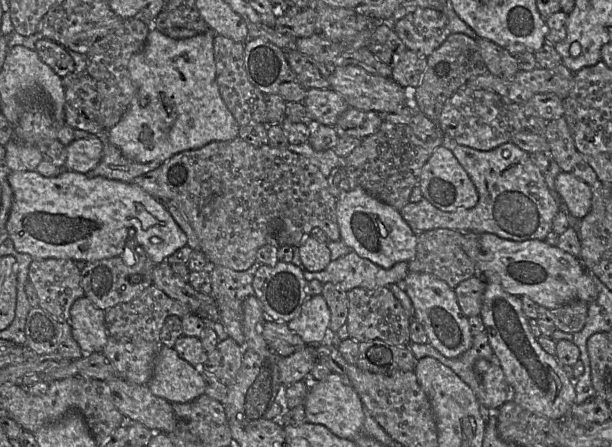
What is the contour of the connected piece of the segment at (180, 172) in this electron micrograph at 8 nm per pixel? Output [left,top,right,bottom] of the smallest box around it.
[127,137,341,271]

